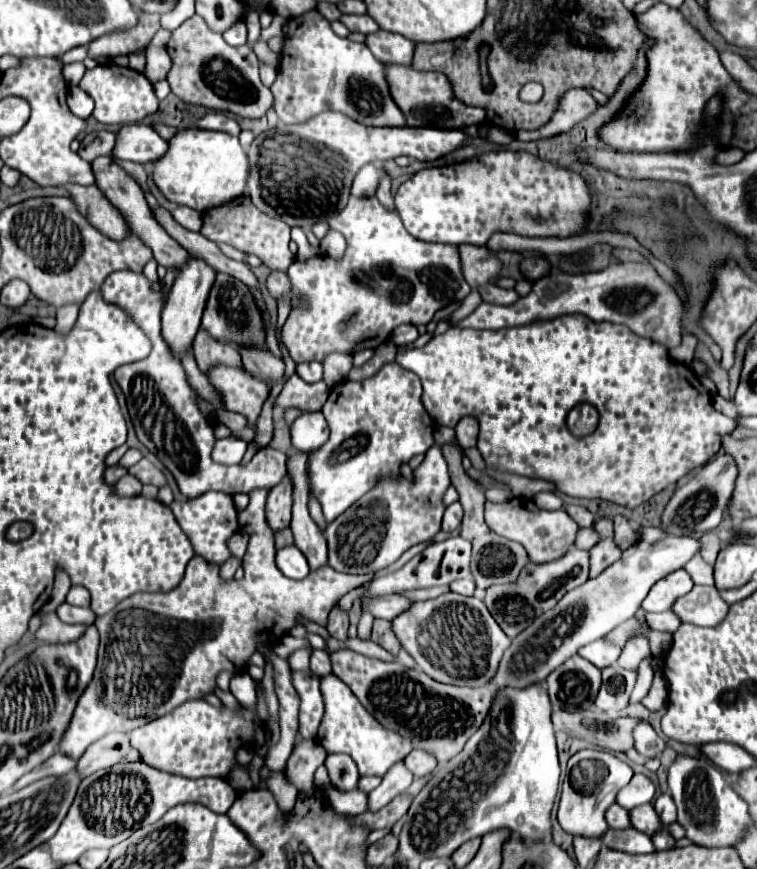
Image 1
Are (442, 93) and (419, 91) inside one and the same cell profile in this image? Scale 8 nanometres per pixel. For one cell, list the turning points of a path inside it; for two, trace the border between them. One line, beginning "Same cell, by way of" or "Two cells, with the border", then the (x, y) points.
Same cell, by way of (430, 94)

